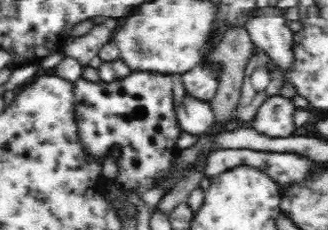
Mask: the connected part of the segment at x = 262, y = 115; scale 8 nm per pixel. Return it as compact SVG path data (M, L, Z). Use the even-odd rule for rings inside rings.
M284 95L268 97L258 108L251 119L249 128L262 136L270 138L286 138L296 130L293 116L296 107L290 98Z

